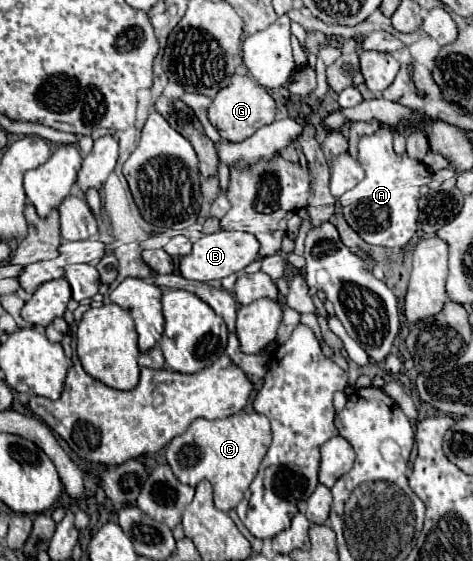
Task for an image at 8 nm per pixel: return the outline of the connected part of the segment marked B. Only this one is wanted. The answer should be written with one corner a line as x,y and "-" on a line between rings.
216,231
210,235
200,237
194,243
194,249
190,255
182,257
178,263
178,271
184,279
190,281
214,281
214,279
224,279
232,273
242,271
246,265
250,265
258,257
258,241
250,233
240,233
240,231

